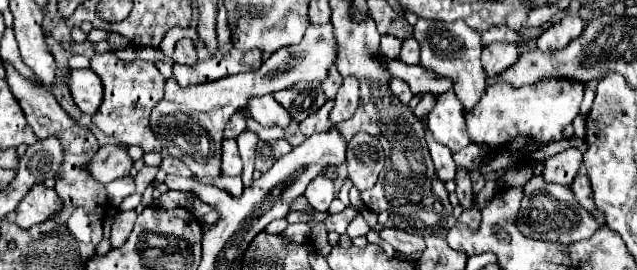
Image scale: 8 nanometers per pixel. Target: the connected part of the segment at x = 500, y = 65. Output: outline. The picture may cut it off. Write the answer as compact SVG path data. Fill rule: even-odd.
M491 43L491 45L483 47L481 63L483 63L483 69L485 69L487 77L499 77L517 59L519 59L517 45L513 45L513 43Z

